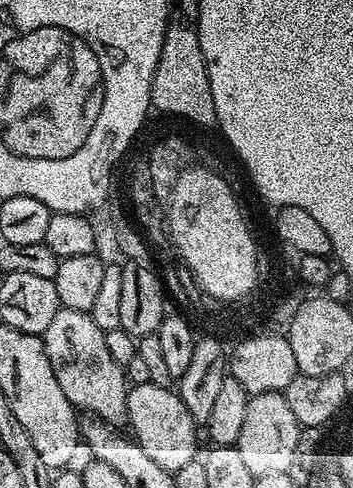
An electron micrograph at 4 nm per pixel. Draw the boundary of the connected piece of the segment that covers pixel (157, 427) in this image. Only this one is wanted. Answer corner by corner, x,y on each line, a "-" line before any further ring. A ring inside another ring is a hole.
146,382
140,386
132,385
127,391
126,425
131,425
130,433
134,441
161,468
172,472
185,468
185,464
196,461
195,430
197,424
189,416
189,408
180,400
174,389
155,386
-
135,433
135,434
134,434

